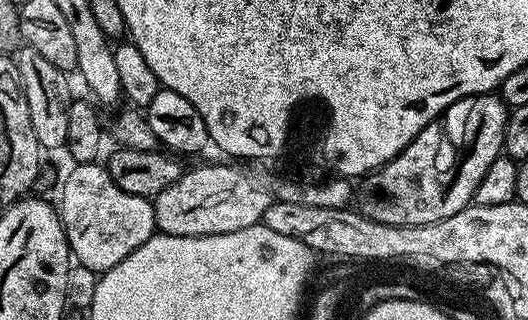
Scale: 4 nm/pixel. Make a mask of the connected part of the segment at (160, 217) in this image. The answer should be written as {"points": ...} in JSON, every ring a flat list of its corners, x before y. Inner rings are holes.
{"points":[[227,163,231,165,205,165,203,167,197,167,193,170,191,168,186,170,182,176,177,179,173,185,169,185,167,189,163,189,161,193,156,195,153,199,152,205,154,207,154,217,156,230,159,233,168,234,170,237,200,237,201,235,215,235,215,234,228,234,229,231,244,230,245,227,253,226,258,224,271,205,272,197,270,193,263,188,256,180,255,182,239,167,235,167,233,163]]}

